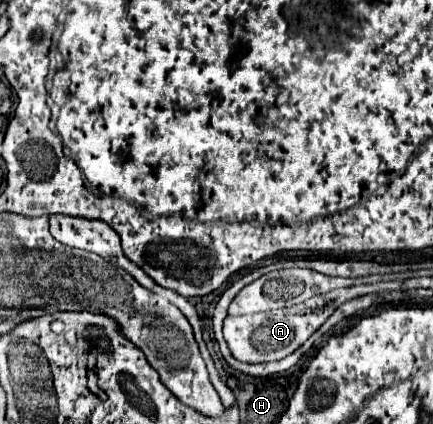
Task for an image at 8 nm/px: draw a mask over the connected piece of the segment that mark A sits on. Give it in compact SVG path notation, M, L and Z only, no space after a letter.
M374 283L374 285L356 285L348 289L334 289L324 295L314 295L306 299L304 303L298 303L294 307L284 307L276 311L266 311L266 313L256 313L256 315L240 315L232 317L228 315L224 319L224 339L228 343L228 349L234 359L242 363L266 363L266 361L278 361L288 357L292 351L296 351L342 303L370 295L370 293L382 293L390 285L388 283Z

